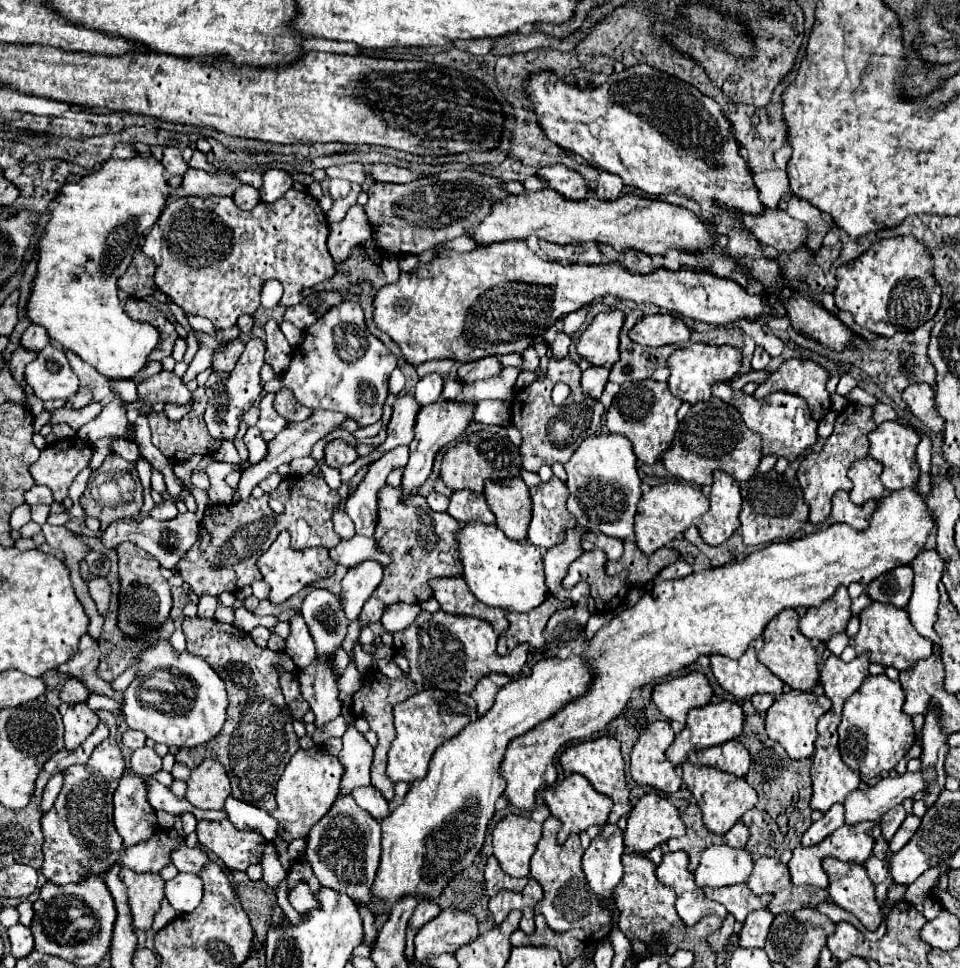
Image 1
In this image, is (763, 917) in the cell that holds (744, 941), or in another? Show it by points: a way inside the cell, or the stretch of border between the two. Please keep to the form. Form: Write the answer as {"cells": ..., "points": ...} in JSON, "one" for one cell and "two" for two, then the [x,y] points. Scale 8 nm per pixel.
{"cells":"one","points":[[757,939]]}

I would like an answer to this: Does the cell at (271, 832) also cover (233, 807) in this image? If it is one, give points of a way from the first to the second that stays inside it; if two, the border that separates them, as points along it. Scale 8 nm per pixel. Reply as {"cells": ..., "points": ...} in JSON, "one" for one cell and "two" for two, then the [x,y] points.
{"cells":"one","points":[[254,819]]}

